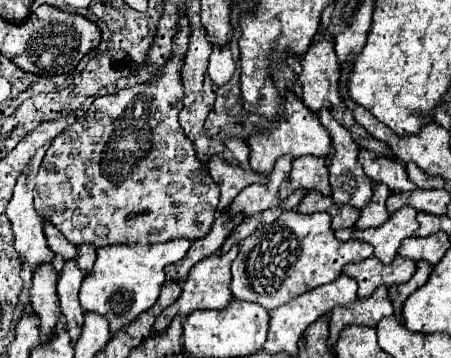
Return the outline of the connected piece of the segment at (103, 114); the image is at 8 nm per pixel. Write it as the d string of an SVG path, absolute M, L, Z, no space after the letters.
M187 17L181 19L179 23L179 31L175 35L175 47L173 47L173 57L167 61L167 65L157 71L157 75L153 75L149 85L135 85L131 89L125 91L117 91L113 95L105 95L105 97L97 97L91 107L87 109L87 113L83 117L79 117L73 125L69 125L67 129L63 129L51 143L51 147L47 149L47 155L41 163L41 169L37 173L37 185L35 185L35 211L41 215L41 219L45 223L55 225L67 241L71 241L73 245L81 245L81 243L89 243L93 247L107 247L107 245L155 245L155 243L167 243L171 239L189 239L189 241L197 241L201 237L205 237L211 229L211 225L215 223L215 211L217 211L217 203L219 203L219 191L217 185L213 183L209 171L197 161L195 155L195 147L189 143L189 139L183 135L181 125L177 121L177 115L183 107L183 85L181 85L181 61L185 57L187 51L187 37L189 37L189 21Z

